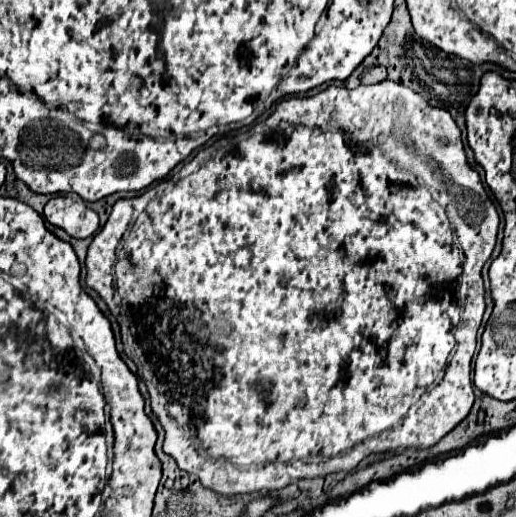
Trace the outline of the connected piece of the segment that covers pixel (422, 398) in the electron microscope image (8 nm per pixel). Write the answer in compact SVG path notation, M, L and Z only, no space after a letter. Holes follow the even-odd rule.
M391 80L373 86L357 86L353 90L329 86L311 98L281 100L275 112L253 130L233 138L221 138L201 152L209 154L209 158L201 162L197 172L185 176L177 174L157 184L157 200L151 200L151 194L147 192L139 198L119 200L103 230L93 236L87 252L87 286L105 300L119 322L125 354L135 362L139 378L147 384L151 410L165 430L163 452L175 458L181 470L195 474L205 488L219 494L245 494L259 490L273 492L299 478L315 478L341 470L349 472L371 452L435 446L469 414L473 406L471 358L486 307L481 268L495 248L499 226L499 214L489 200L479 174L467 162L461 130L451 114L443 108L429 106L417 92ZM137 202L143 204L139 204L135 216L133 206L137 206ZM451 248L457 248L457 252L463 254L463 272L461 260ZM459 289L465 289L463 312L457 298ZM453 348L455 358L443 378L435 384Z

